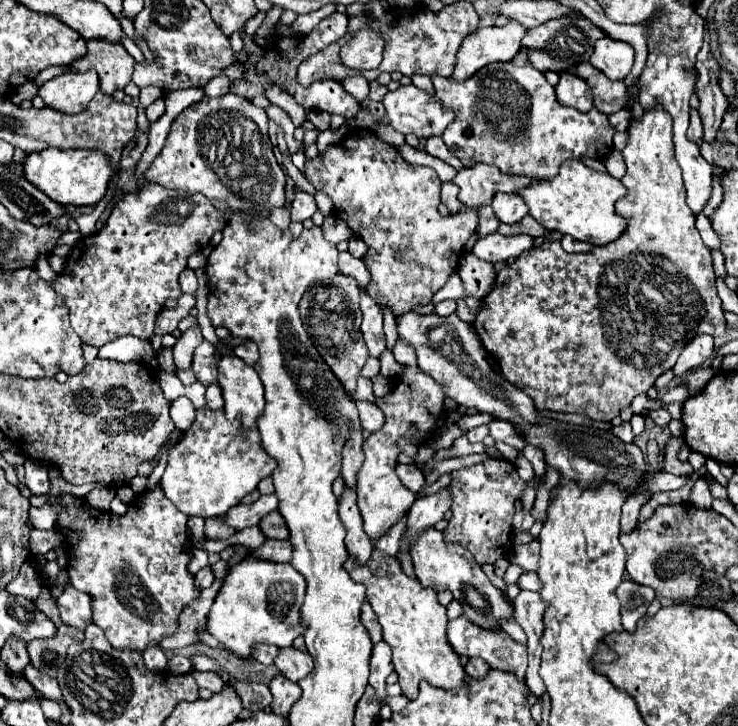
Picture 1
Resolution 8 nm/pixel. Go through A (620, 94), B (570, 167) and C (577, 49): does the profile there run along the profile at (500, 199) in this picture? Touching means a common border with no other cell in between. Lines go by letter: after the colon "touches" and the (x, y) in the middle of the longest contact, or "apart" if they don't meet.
A: apart
B: touches (524, 201)
C: apart

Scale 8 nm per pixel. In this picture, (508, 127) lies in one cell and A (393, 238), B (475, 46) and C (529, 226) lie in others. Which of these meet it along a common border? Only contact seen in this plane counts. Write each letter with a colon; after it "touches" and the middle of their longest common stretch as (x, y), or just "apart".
A: apart
B: touches (478, 70)
C: apart

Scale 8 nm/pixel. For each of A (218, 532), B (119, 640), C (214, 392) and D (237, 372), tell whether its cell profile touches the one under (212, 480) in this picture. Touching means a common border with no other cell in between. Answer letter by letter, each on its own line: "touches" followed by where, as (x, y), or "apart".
A: touches (213, 516)
B: touches (172, 501)
C: touches (213, 408)
D: touches (239, 419)

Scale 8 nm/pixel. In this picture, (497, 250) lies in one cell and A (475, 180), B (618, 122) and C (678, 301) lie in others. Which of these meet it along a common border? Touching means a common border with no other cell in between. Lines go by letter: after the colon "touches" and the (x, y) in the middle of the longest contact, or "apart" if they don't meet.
A: apart
B: apart
C: touches (523, 252)

